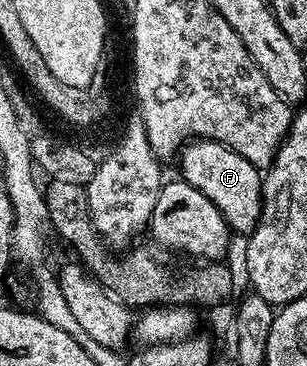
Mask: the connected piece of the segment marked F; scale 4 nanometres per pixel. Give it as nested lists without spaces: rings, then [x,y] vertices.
[[[195,139],[180,153],[182,161],[181,180],[196,187],[220,211],[235,233],[249,234],[258,225],[262,214],[262,178],[263,174],[244,155],[236,155],[226,145],[215,141]]]

